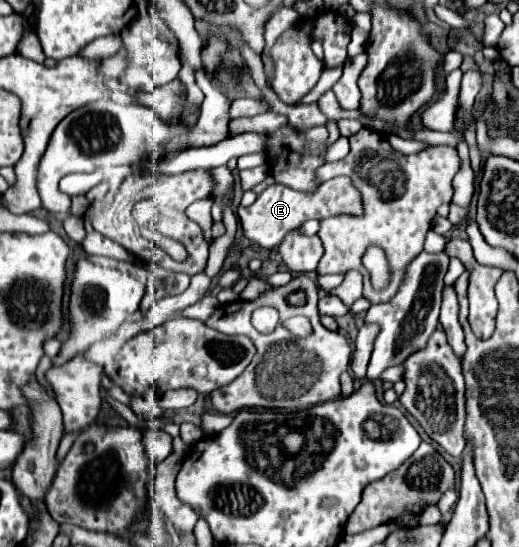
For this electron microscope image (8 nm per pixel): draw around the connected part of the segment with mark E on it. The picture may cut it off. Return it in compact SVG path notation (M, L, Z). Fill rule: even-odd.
M341 176L321 183L317 191L311 193L301 193L279 183L269 185L253 205L239 207L237 215L241 219L241 227L247 239L251 239L263 249L275 249L281 245L281 241L289 231L297 229L301 223L309 219L325 219L333 215L363 215L363 207L361 207L361 193L353 187L349 177Z

